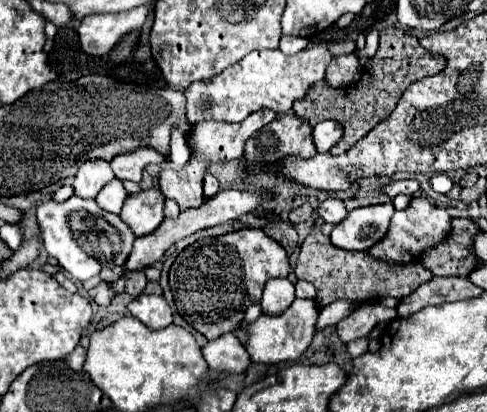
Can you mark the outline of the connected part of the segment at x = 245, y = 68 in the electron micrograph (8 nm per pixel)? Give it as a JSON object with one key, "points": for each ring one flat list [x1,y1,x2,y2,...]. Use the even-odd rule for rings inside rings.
{"points":[[324,44,310,46,306,50,300,50,294,56,286,56,278,48,250,52,234,66,222,70,218,76,204,82,192,82,192,86,184,90,186,120,190,124,202,122,202,120,238,124,242,122,242,118,262,108,274,110,276,114,290,114,294,102,306,98,308,90,316,82,324,80,324,72,332,58,334,58,332,52]]}

